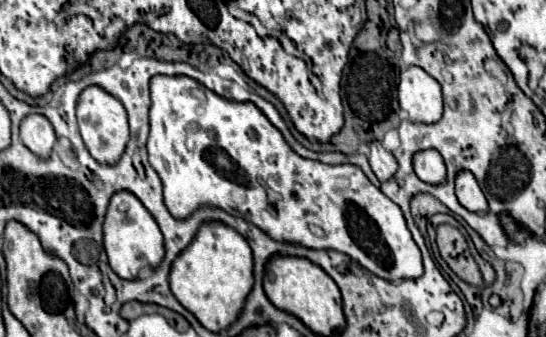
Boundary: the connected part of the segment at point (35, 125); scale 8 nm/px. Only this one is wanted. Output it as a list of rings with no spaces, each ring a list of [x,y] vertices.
[[[29,114],[21,122],[21,140],[35,156],[47,160],[53,152],[53,144],[57,138],[55,138],[53,126],[49,124],[49,120],[45,116]]]

